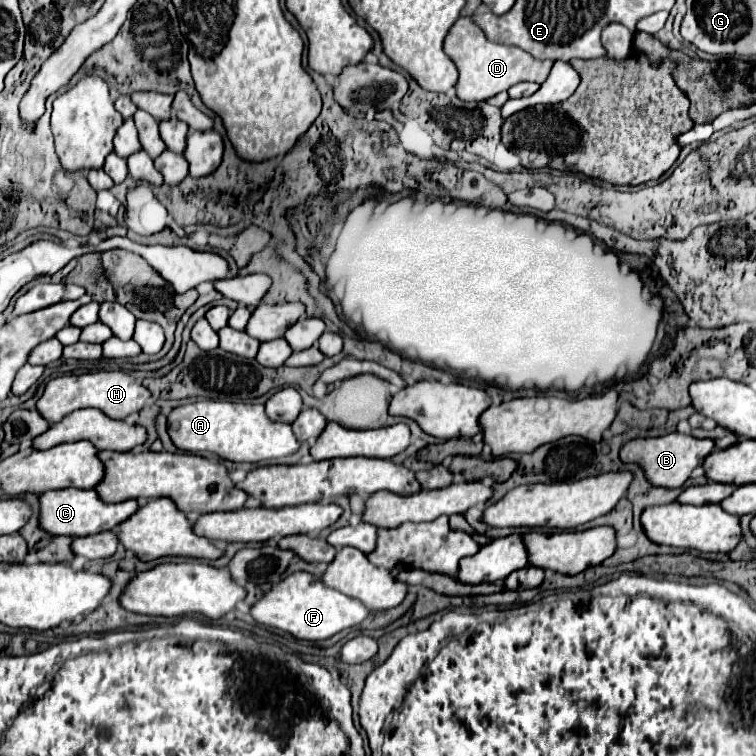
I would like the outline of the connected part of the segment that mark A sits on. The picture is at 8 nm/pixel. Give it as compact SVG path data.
M207 399L179 405L167 415L167 433L173 445L181 451L209 451L227 461L259 463L265 459L291 455L299 449L299 441L293 439L291 425L269 421L263 404L247 404L241 401Z

